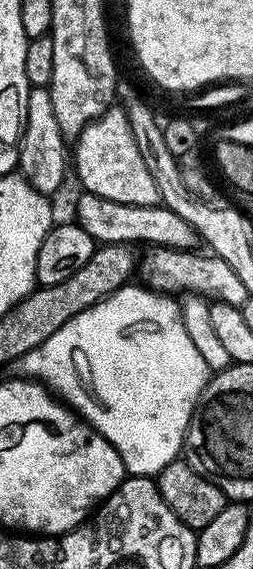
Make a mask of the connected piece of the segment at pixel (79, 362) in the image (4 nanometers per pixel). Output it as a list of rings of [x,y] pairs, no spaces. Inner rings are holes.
[[[146,286],[131,287],[118,288],[111,296],[106,296],[101,302],[89,306],[89,310],[77,314],[77,318],[69,318],[69,322],[65,322],[65,326],[61,326],[61,330],[57,330],[57,334],[53,334],[53,338],[45,338],[45,342],[40,348],[34,348],[26,352],[18,360],[17,368],[23,371],[20,373],[24,377],[50,389],[62,403],[82,416],[91,427],[96,428],[121,454],[121,462],[125,466],[127,476],[155,478],[158,477],[161,470],[165,470],[165,466],[169,466],[169,462],[180,459],[183,451],[183,440],[187,437],[187,427],[191,421],[191,416],[195,413],[195,404],[203,393],[204,386],[210,380],[211,371],[208,363],[205,362],[205,358],[201,354],[197,354],[193,341],[189,339],[189,334],[185,334],[183,316],[179,312],[178,303],[170,295],[156,292]]]

